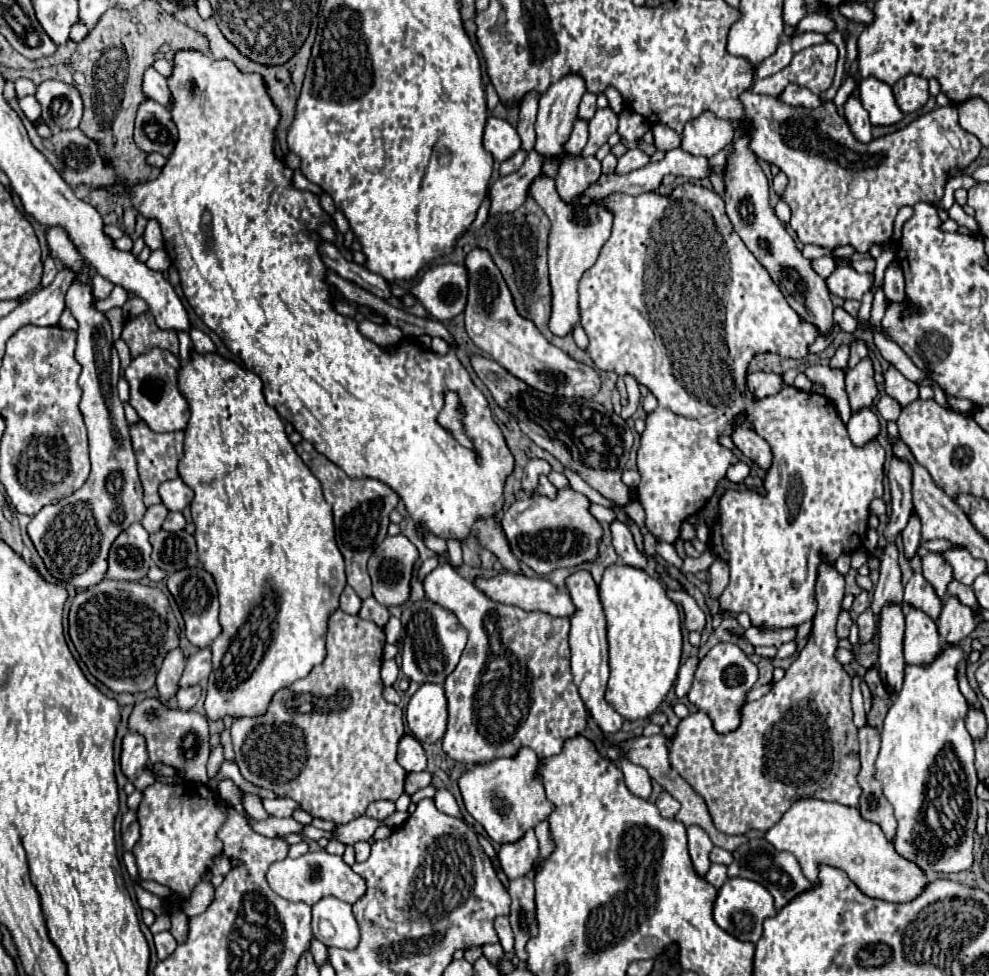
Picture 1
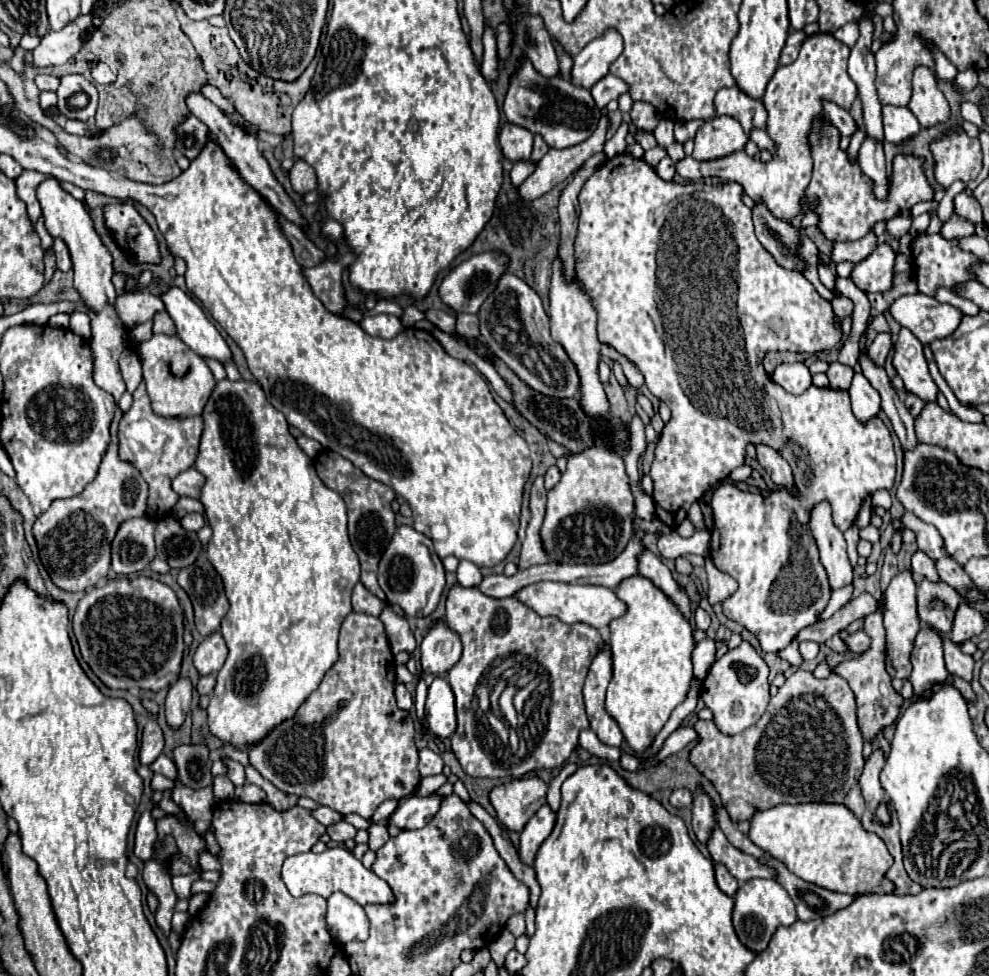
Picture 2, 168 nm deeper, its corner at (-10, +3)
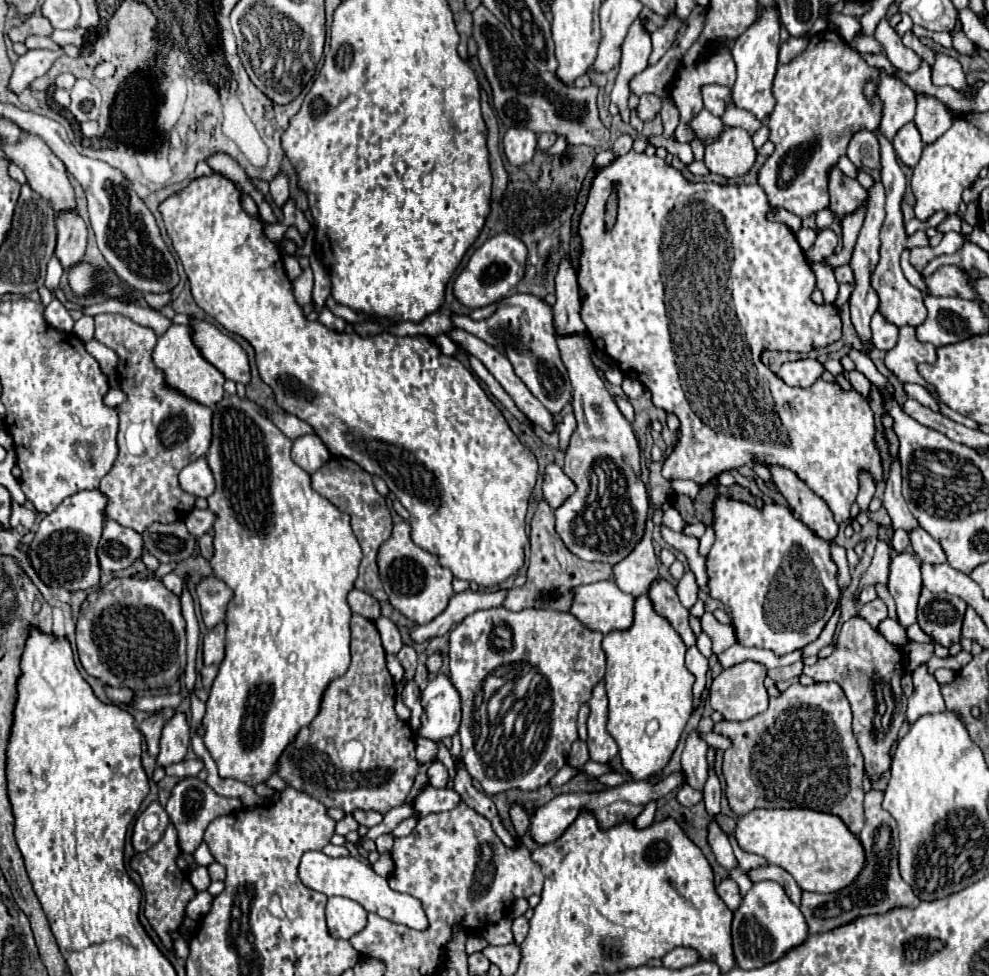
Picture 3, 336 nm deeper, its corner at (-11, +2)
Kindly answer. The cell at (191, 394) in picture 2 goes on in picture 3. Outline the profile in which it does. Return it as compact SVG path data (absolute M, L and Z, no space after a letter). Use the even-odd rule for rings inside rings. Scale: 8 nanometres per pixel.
M170 325L170 329L158 337L158 343L152 351L152 359L156 361L156 367L164 373L166 387L170 387L206 407L214 407L222 399L222 395L224 395L222 373L198 353L194 343L190 341L188 325Z

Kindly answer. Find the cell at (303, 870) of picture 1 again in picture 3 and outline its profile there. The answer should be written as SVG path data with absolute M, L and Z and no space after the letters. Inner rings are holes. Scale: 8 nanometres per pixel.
M308 851L300 859L298 877L308 889L320 891L328 897L340 895L340 897L348 897L352 901L358 901L366 911L378 913L380 917L384 917L388 921L402 923L402 925L412 927L412 929L426 929L426 925L428 925L424 909L422 909L418 899L414 899L412 895L406 895L406 893L392 891L384 877L380 877L368 863L362 863L354 857L334 859L334 857L324 855L322 851Z

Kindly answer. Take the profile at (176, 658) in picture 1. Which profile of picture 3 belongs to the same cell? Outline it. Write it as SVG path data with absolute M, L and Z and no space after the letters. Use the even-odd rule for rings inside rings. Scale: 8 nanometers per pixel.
M174 713L172 719L162 729L158 765L168 767L176 761L182 761L190 745L190 723L186 713Z

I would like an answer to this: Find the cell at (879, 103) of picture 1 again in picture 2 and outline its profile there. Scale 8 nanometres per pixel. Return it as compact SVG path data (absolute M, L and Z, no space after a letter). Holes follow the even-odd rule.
M885 106L883 108L883 124L885 124L885 140L899 146L903 140L913 138L921 126L909 108Z

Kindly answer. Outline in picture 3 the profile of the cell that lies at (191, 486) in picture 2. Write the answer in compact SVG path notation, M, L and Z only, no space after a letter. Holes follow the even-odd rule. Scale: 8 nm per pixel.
M200 457L198 461L186 465L178 475L180 489L194 497L210 497L214 493L214 477L206 463L206 457Z

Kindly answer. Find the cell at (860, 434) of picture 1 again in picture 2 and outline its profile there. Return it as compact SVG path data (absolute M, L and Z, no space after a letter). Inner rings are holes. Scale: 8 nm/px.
M857 372L853 376L849 394L851 394L851 404L853 404L853 414L859 420L865 422L865 420L877 416L881 398L877 396L877 390L869 384L869 380L865 380L865 376L861 372Z

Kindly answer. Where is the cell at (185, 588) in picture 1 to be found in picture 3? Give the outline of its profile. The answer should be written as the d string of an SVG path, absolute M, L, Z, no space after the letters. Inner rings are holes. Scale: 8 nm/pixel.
M208 575L198 581L196 595L200 601L200 611L202 611L202 619L204 619L206 629L212 629L218 623L222 623L224 613L226 613L226 605L232 599L232 589L216 575Z

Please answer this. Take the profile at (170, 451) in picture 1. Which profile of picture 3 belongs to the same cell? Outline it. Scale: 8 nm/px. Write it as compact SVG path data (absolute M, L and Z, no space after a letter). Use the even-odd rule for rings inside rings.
M104 313L96 315L96 339L114 349L120 357L118 363L118 377L122 391L128 395L126 403L118 405L118 457L114 461L114 467L110 473L100 481L102 493L108 495L108 507L106 507L106 519L114 519L124 527L130 527L138 533L142 533L152 523L174 523L178 519L184 519L186 513L194 507L196 497L190 493L184 493L178 487L178 473L190 465L192 461L206 455L212 439L212 409L198 405L196 401L190 401L188 397L182 397L180 393L174 393L172 389L166 389L162 381L162 373L154 369L154 361L150 357L156 341L156 333L150 327L138 325L132 319L118 315L118 313Z

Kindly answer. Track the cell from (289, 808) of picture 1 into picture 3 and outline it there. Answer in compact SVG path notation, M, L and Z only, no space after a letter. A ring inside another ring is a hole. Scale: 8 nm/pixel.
M348 813L348 815L344 815L344 819L340 819L338 823L336 823L336 833L338 835L346 835L346 833L350 833L350 831L356 831L358 829L358 823L356 823L356 819Z

